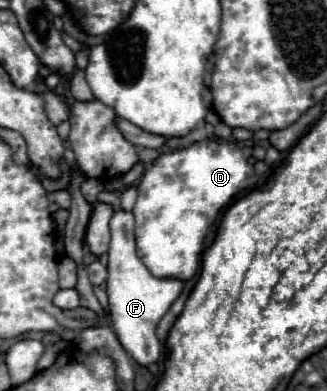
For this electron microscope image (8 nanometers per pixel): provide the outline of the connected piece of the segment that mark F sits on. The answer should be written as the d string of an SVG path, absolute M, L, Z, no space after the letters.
M118 209L110 219L110 251L108 251L108 279L106 293L110 303L112 329L116 331L122 347L140 363L150 365L160 357L160 341L156 337L156 325L160 317L170 309L170 305L178 299L182 291L182 281L178 279L160 279L154 277L146 265L142 265L136 255L134 243L134 215L130 211Z

